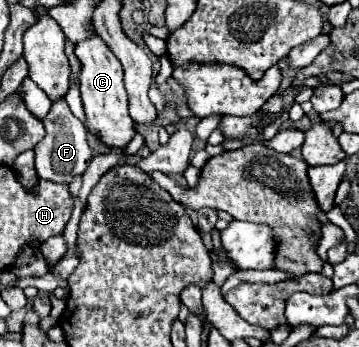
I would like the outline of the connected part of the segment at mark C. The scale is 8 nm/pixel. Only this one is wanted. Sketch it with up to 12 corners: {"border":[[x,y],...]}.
{"border":[[93,32],[75,44],[87,128],[107,146],[135,136],[123,66]]}

